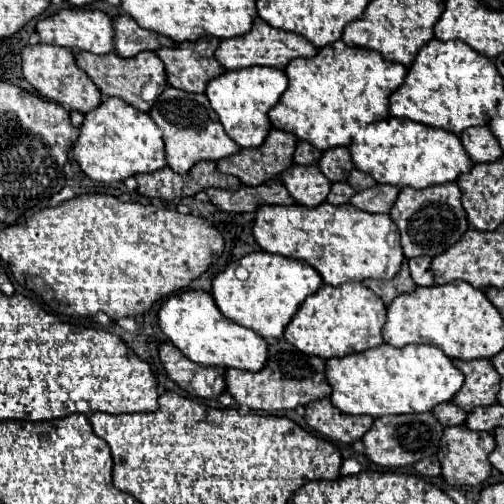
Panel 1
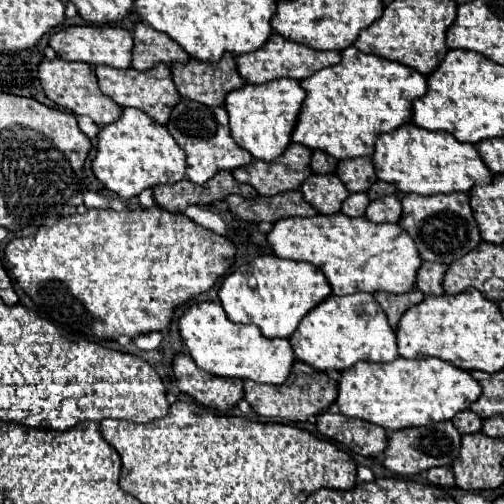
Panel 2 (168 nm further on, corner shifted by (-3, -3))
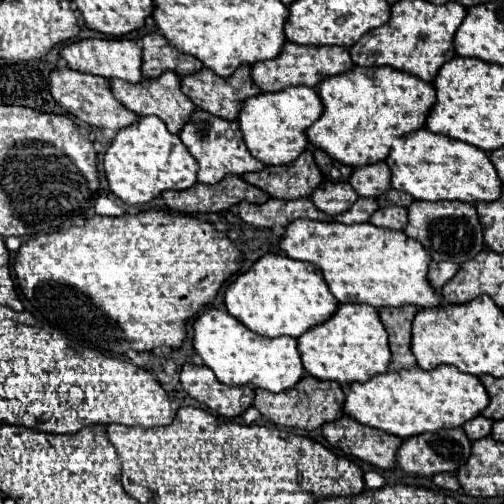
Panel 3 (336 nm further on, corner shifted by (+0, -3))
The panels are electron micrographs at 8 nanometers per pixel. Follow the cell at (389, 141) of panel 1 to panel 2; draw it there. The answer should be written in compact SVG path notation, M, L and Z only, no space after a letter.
M407 123L393 133L377 137L373 163L377 177L395 185L401 193L437 195L437 193L469 193L475 185L493 181L493 171L481 161L475 145L459 143L449 133L425 131L413 123Z

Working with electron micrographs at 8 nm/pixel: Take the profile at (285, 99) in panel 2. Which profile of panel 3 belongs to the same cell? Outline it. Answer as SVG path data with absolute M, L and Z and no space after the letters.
M290 87L276 93L260 93L246 99L240 107L238 125L250 153L264 165L284 165L294 161L306 147L304 131L320 117L322 101L310 87Z

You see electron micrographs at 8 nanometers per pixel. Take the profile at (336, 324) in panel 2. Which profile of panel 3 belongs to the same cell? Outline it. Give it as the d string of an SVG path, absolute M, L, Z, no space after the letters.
M340 303L336 313L298 337L298 351L304 369L318 379L334 379L338 383L362 383L376 373L386 373L390 365L388 333L378 317L378 311L366 303Z

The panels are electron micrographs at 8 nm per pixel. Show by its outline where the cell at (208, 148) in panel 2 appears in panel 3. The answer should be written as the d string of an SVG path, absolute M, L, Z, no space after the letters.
M196 109L194 115L186 121L180 131L180 141L186 145L190 155L198 161L198 183L218 183L224 175L244 175L250 171L260 171L264 167L262 161L252 157L248 147L242 143L242 133L238 131L236 121L228 121L216 115L210 115L202 109Z

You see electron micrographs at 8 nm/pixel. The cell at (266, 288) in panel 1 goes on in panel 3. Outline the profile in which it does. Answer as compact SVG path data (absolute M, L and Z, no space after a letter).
M264 255L250 271L238 275L224 291L224 305L232 317L264 337L300 337L310 327L326 321L338 307L316 265L284 255Z

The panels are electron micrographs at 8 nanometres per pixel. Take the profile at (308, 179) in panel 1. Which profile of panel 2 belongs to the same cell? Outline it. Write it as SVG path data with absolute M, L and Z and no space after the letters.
M311 175L303 187L303 197L323 215L341 211L341 203L349 197L349 191L337 175Z

